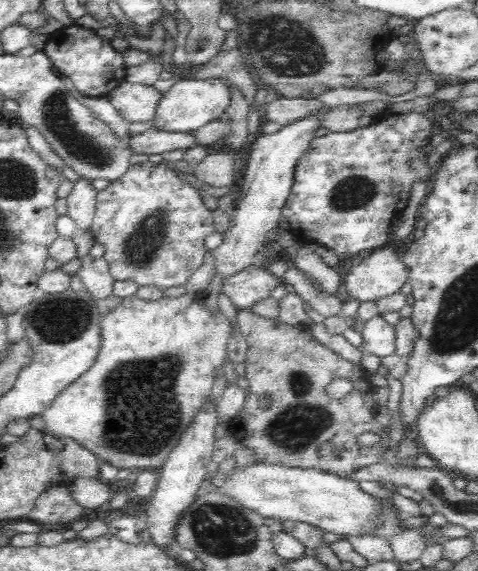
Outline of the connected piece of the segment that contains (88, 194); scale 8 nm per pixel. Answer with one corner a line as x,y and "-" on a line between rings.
78,176
73,191
66,198
69,206
67,215
77,223
81,233
90,231
97,194
98,191
93,186
93,179

